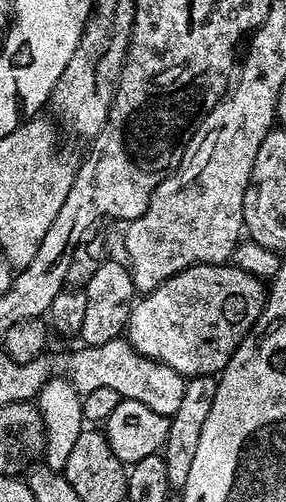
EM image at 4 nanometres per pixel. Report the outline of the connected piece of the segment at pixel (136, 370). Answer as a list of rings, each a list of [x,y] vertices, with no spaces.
[[[119,338],[112,342],[104,342],[104,346],[78,346],[78,349],[63,362],[65,379],[70,381],[79,394],[92,390],[100,390],[100,386],[108,386],[116,390],[122,399],[132,402],[144,402],[144,406],[156,410],[156,414],[172,417],[180,410],[180,402],[184,399],[187,377],[181,376],[172,366],[164,366],[164,362],[148,358],[135,350],[130,341]]]

